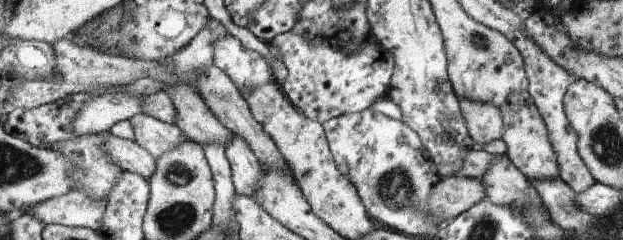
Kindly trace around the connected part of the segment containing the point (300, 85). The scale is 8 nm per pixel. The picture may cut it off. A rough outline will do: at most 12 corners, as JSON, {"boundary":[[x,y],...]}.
{"boundary":[[293,30],[269,44],[281,88],[325,124],[388,97],[393,53],[375,37],[354,54]]}

